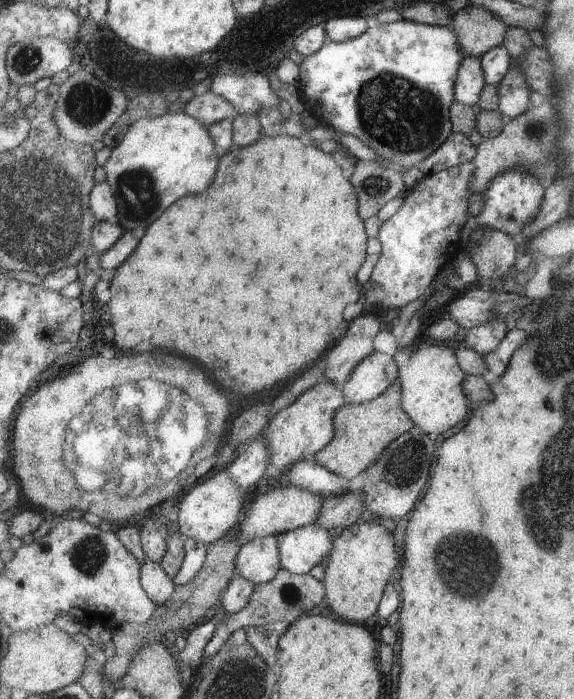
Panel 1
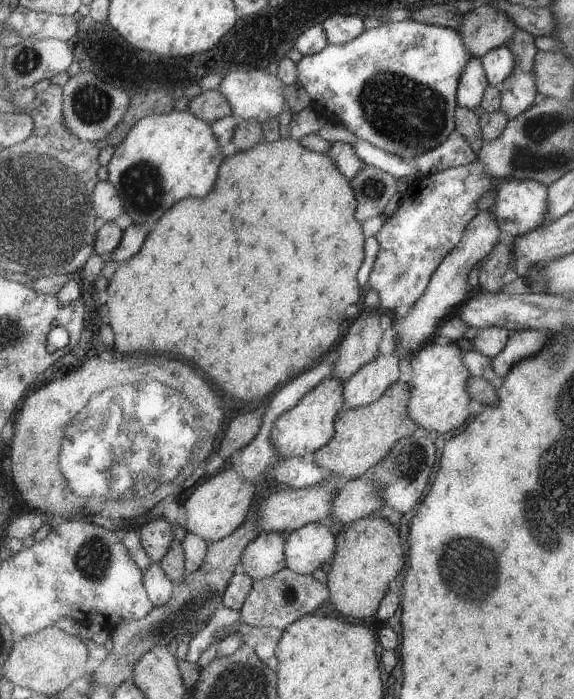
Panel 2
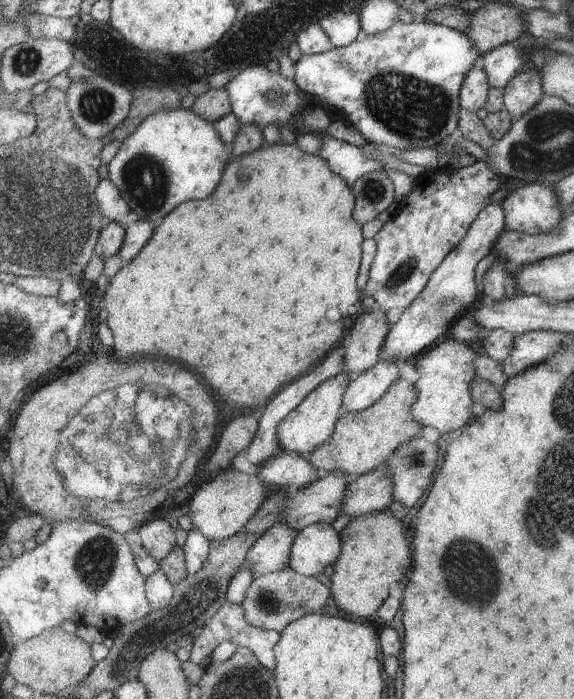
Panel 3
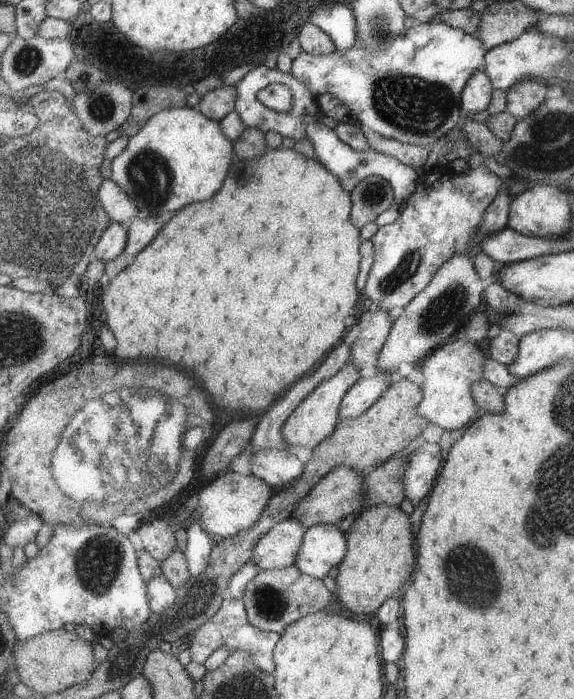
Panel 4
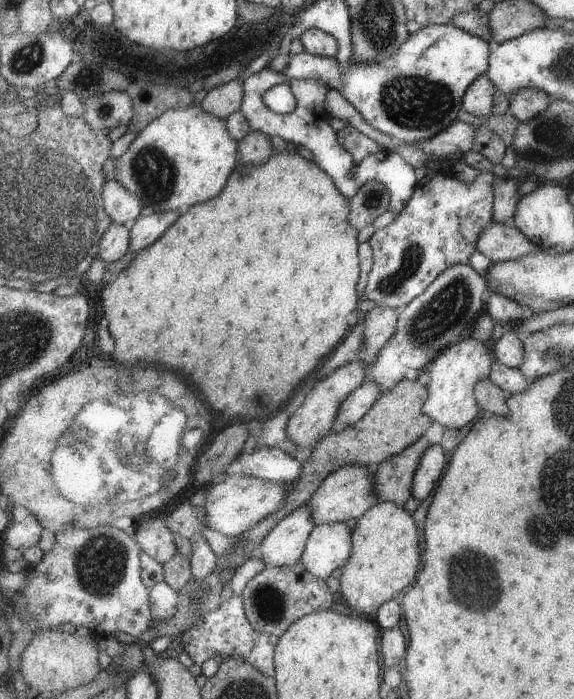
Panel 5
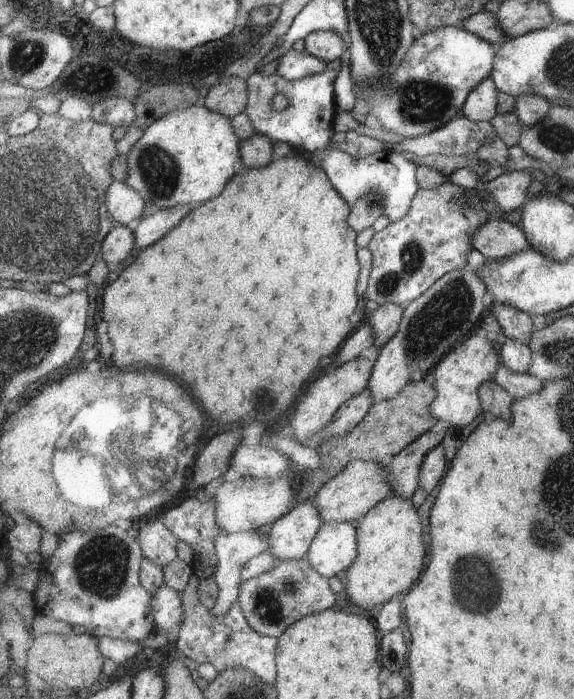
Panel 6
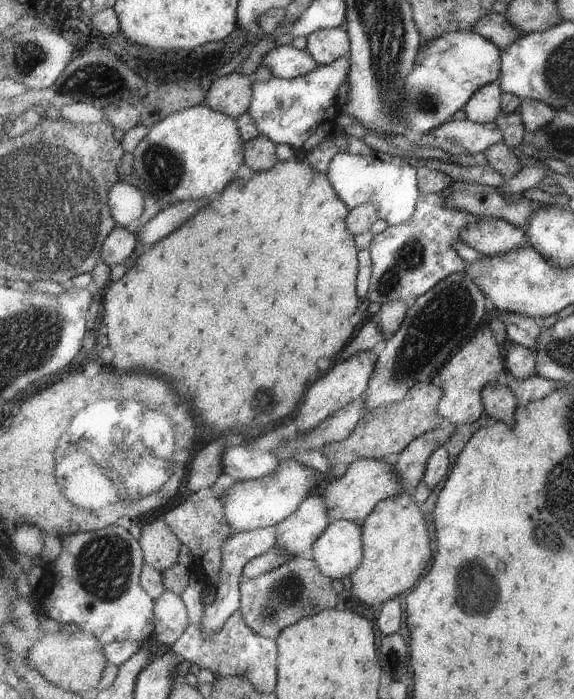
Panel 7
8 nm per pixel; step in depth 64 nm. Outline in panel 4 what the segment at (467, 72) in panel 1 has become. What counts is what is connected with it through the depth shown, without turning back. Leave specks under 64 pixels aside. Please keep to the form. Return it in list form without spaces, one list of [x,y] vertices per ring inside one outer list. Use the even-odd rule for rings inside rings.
[[[479,70],[469,81],[462,94],[462,110],[466,114],[488,111],[492,102],[494,84],[484,70]]]

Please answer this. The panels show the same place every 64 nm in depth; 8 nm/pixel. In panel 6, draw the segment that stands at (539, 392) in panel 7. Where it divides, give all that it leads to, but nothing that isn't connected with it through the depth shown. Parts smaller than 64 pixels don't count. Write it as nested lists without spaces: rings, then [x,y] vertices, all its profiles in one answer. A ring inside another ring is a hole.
[[[501,364],[495,374],[494,382],[509,392],[514,399],[523,399],[529,394],[539,393],[545,381],[528,373],[512,372],[507,366]]]

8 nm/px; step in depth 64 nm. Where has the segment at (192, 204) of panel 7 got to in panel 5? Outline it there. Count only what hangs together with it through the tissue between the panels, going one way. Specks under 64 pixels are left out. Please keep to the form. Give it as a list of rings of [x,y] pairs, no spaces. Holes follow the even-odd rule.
[[[181,212],[156,213],[149,217],[140,217],[130,225],[130,252],[139,252],[157,242],[167,228],[181,216]]]

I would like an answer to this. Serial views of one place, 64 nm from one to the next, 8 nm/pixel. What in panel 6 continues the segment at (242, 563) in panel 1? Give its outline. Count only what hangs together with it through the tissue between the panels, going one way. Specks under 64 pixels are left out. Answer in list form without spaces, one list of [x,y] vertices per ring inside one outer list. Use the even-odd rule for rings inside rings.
[[[301,502],[272,524],[269,552],[279,564],[307,559],[311,544],[323,524],[314,502]]]

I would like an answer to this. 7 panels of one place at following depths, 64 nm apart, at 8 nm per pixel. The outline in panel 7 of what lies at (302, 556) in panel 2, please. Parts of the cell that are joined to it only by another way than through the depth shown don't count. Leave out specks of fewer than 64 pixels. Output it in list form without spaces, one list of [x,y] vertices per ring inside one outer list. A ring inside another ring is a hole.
[[[335,520],[313,545],[319,570],[332,579],[350,577],[365,560],[363,526],[354,520]]]

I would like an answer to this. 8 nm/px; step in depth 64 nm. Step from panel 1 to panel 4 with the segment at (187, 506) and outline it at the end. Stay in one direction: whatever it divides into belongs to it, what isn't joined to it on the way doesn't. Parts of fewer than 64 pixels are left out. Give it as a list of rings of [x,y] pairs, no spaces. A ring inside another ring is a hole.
[[[227,471],[211,484],[207,484],[199,492],[198,504],[195,508],[195,519],[209,534],[219,539],[232,538],[248,530],[250,526],[262,517],[263,512],[270,507],[271,486],[259,479],[256,475],[243,476],[232,471]]]

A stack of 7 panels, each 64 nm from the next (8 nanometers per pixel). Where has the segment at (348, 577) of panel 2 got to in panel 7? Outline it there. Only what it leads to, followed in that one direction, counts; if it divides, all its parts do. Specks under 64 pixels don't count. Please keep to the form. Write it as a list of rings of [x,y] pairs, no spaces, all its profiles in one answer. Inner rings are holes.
[[[409,492],[381,501],[362,526],[365,560],[350,576],[351,592],[361,603],[380,607],[416,586],[423,574],[430,571],[433,552],[429,548],[429,530],[419,504]]]

